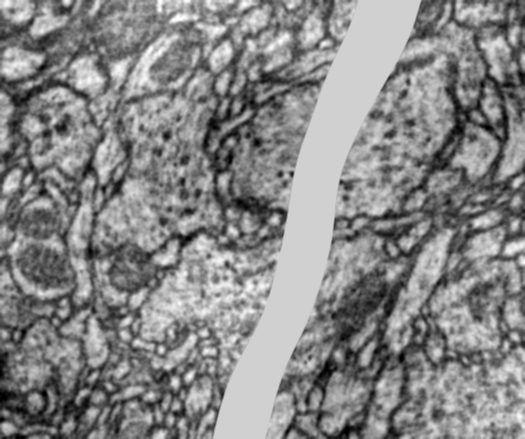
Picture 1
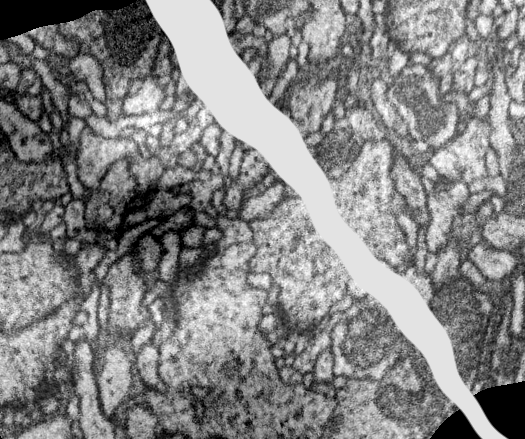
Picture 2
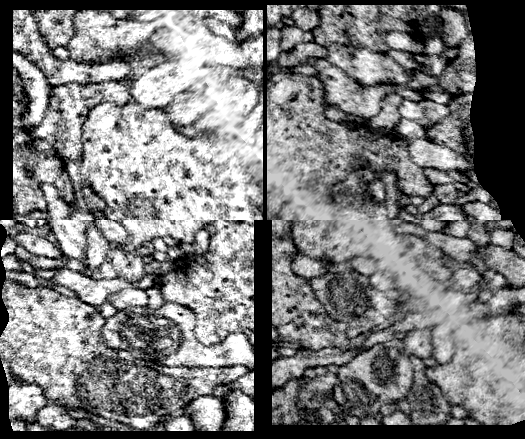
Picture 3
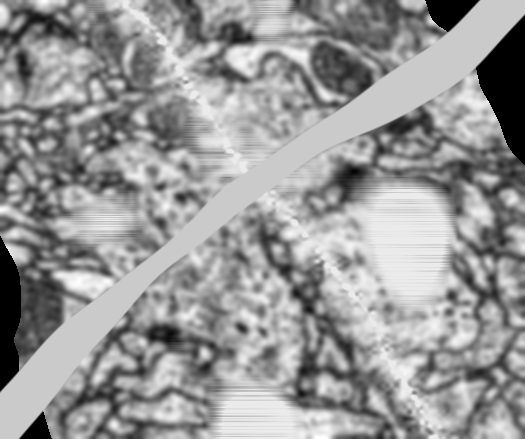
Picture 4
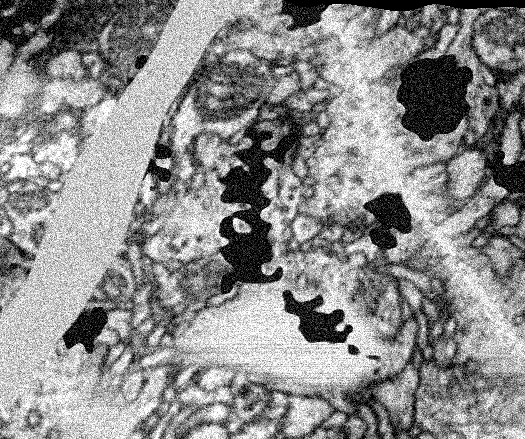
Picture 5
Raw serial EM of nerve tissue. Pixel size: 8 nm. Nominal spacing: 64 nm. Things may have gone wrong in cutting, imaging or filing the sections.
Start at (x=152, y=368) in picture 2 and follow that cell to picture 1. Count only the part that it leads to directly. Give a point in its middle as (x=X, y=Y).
(x=441, y=182)

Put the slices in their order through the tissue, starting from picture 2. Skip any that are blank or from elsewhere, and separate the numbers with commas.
2, 5, 3, 4, 1

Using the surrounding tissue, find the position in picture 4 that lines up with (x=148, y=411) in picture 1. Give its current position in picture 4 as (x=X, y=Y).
(x=6, y=183)

